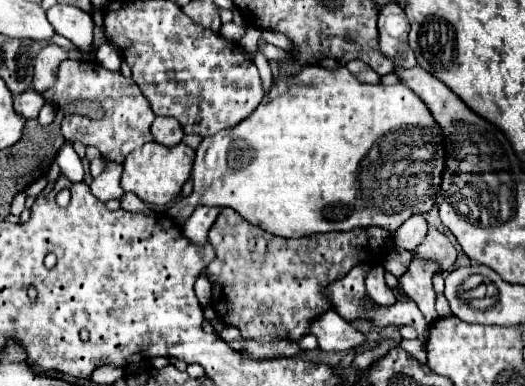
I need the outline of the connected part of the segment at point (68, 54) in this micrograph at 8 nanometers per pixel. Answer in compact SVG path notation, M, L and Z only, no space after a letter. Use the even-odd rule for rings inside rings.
M45 45L41 49L41 53L37 55L37 61L35 61L35 77L33 77L35 91L45 93L55 83L57 69L59 69L61 61L66 59L93 60L94 58L94 50L86 58L85 55L77 50L63 49L63 47L57 47L57 45Z

